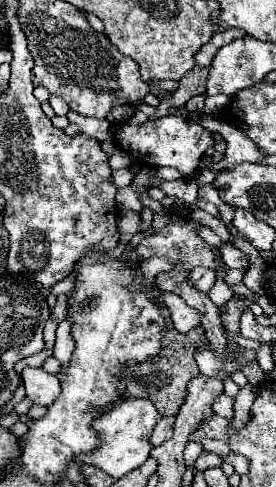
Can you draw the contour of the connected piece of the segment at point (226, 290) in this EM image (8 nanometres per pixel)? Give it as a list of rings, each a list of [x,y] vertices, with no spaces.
[[[222,263],[220,267],[218,267],[218,271],[216,271],[216,283],[214,283],[214,287],[212,287],[212,291],[208,293],[210,295],[210,299],[222,309],[224,307],[224,301],[228,301],[230,299],[230,295],[234,295],[234,291],[228,287],[228,283],[224,281],[224,273],[226,273],[226,265]]]

